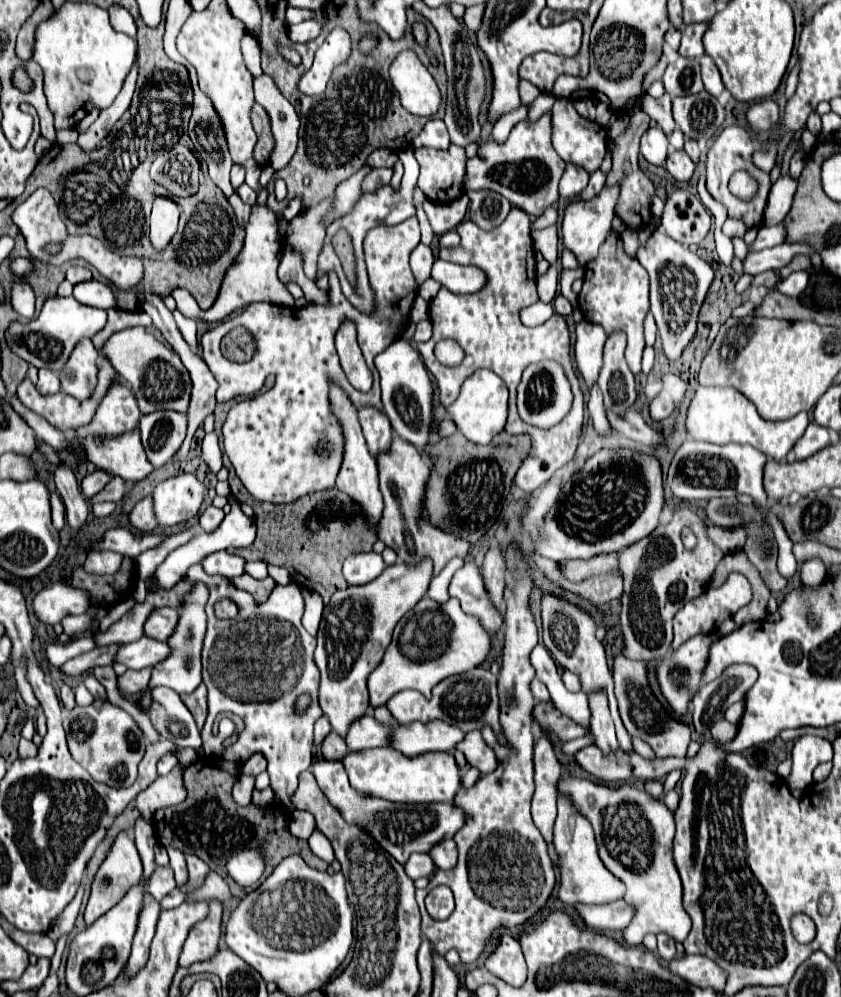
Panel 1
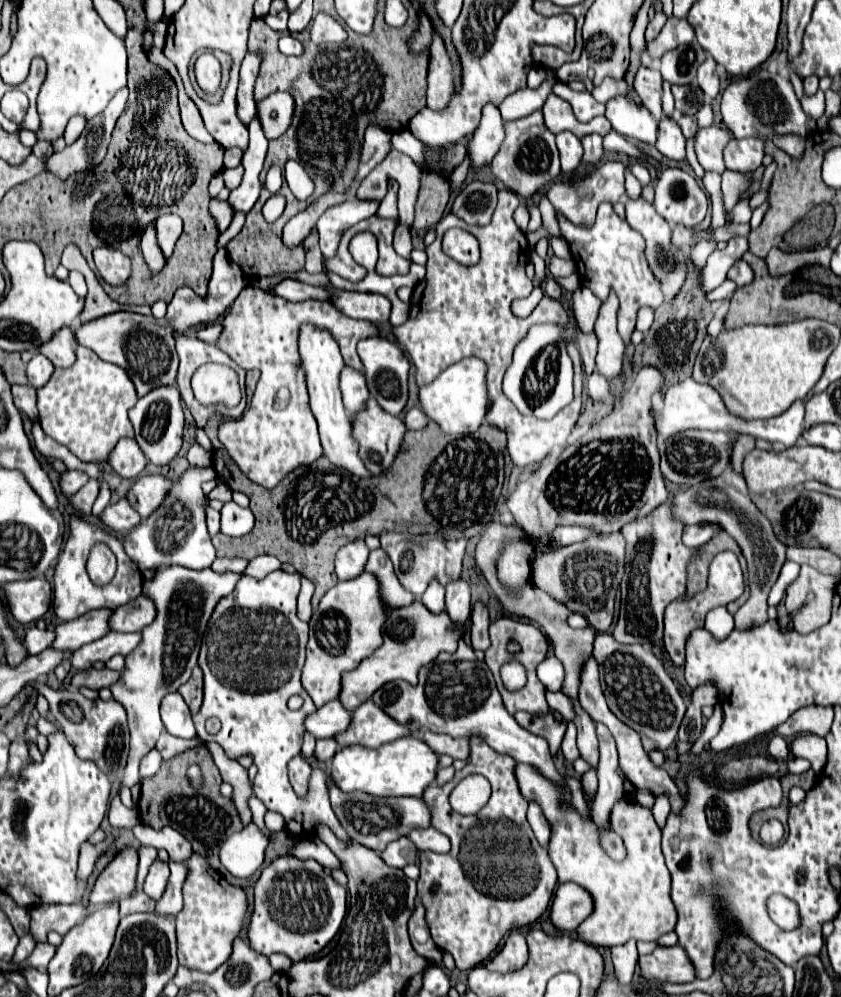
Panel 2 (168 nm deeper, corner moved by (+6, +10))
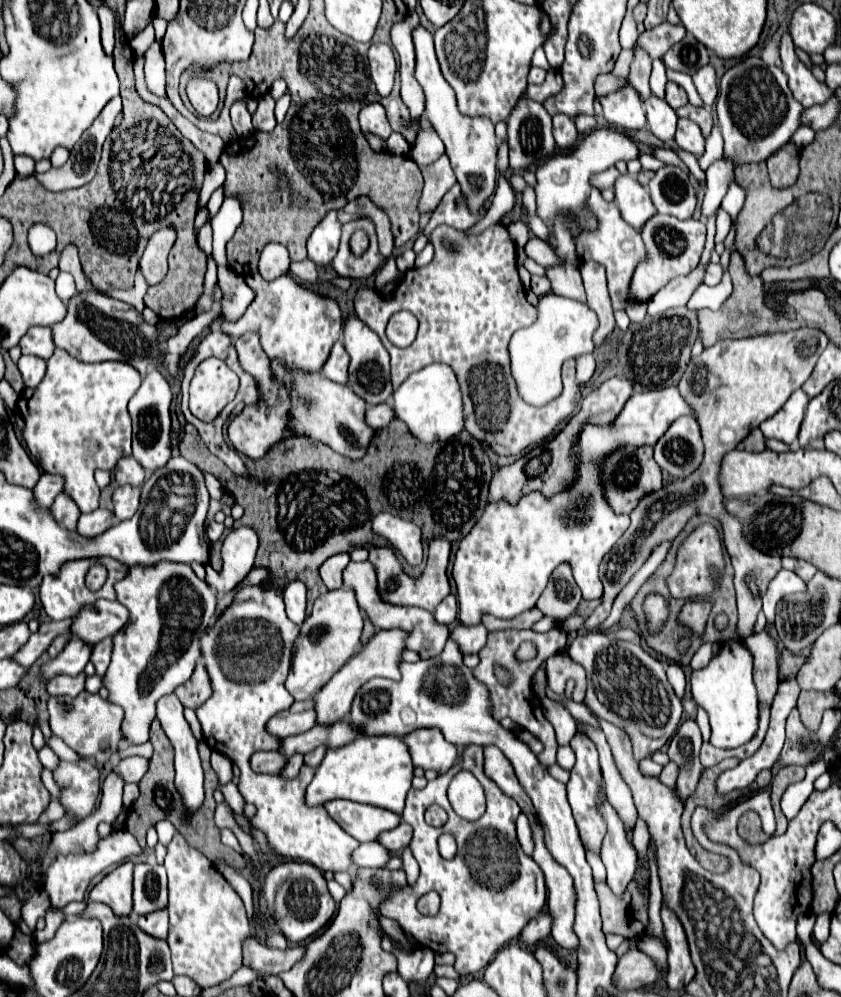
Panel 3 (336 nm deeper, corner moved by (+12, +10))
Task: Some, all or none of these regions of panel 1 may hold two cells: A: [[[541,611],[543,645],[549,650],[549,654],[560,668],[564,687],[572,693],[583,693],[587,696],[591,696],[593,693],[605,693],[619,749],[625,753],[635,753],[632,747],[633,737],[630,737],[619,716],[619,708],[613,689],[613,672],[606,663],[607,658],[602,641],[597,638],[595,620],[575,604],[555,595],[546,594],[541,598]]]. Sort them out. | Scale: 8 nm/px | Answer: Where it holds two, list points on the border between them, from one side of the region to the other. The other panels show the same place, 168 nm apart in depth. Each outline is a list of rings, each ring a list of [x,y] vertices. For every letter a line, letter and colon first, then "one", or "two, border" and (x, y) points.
A: two, border (560, 670), (567, 668), (575, 675), (579, 680), (581, 692)

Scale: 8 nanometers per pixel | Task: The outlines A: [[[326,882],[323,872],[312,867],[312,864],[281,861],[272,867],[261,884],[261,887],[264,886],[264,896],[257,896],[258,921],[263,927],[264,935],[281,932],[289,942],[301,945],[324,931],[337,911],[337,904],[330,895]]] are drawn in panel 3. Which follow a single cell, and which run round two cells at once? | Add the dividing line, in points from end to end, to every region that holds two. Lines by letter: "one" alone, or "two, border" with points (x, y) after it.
A: one

